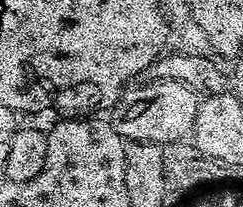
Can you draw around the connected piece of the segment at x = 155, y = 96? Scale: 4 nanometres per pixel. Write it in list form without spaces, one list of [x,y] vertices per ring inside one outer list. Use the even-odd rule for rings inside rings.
[[[143,82],[143,87],[135,86],[135,91],[127,90],[118,108],[114,111],[112,125],[123,140],[132,143],[181,143],[193,132],[198,116],[199,96],[191,89],[179,83]],[[130,91],[130,92],[129,92]]]

